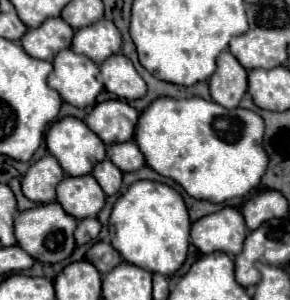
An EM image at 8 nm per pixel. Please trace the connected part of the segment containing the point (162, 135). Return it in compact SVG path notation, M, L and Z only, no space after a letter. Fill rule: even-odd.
M200 96L192 98L158 98L154 100L138 118L136 144L142 150L146 164L164 178L176 180L188 196L196 200L210 200L222 204L230 198L246 196L252 188L260 184L262 174L268 166L268 154L264 150L264 120L260 114L246 108L224 108L212 100Z

